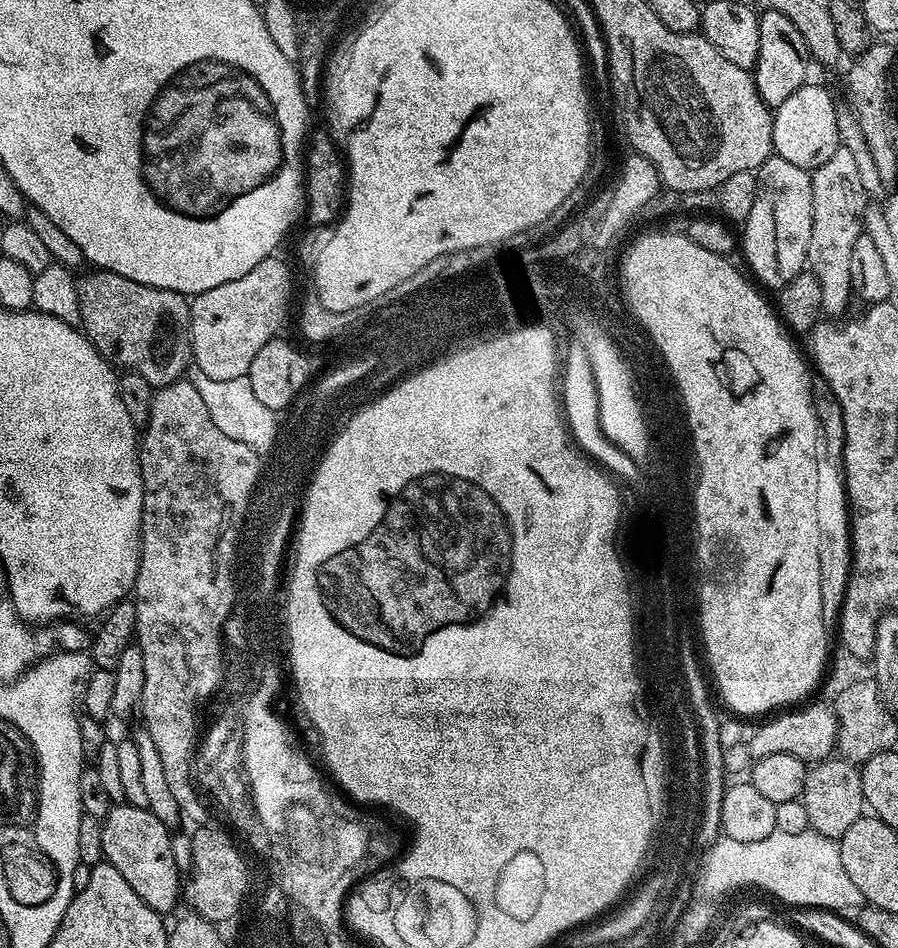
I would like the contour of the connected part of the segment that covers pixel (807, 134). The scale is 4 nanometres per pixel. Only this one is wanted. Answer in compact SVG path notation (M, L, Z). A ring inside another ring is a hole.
M806 82L801 88L794 90L794 94L790 94L790 98L782 102L782 106L774 109L772 117L772 147L775 155L786 158L786 162L794 162L794 166L802 166L809 170L822 166L822 162L827 162L830 154L834 154L834 150L841 147L835 118L837 101L832 101L831 94L822 85L812 83Z

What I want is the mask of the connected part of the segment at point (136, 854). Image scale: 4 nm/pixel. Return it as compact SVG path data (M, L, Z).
M127 802L113 803L100 825L104 860L112 864L130 882L134 894L158 913L167 914L182 900L182 873L177 849L172 847L173 833L148 808Z

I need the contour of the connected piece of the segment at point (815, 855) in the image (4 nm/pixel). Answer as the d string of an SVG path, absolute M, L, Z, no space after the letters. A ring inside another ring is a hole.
M811 830L802 834L782 834L775 831L770 834L770 838L762 838L762 842L737 842L735 838L720 834L710 846L710 855L707 857L707 865L702 875L704 875L707 889L711 892L731 887L735 890L761 888L762 891L785 900L788 906L827 908L844 914L849 911L847 908L856 910L865 903L862 890L854 886L850 874L846 874L846 866L842 866L839 843L831 840L829 836L823 836Z

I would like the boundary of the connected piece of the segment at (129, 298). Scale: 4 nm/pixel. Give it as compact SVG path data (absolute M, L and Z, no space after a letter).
M92 270L89 276L80 276L76 288L80 303L79 327L109 364L124 372L142 374L153 389L165 388L185 375L184 367L192 360L192 306L185 293L146 286L130 278L122 278L122 274L103 270Z

